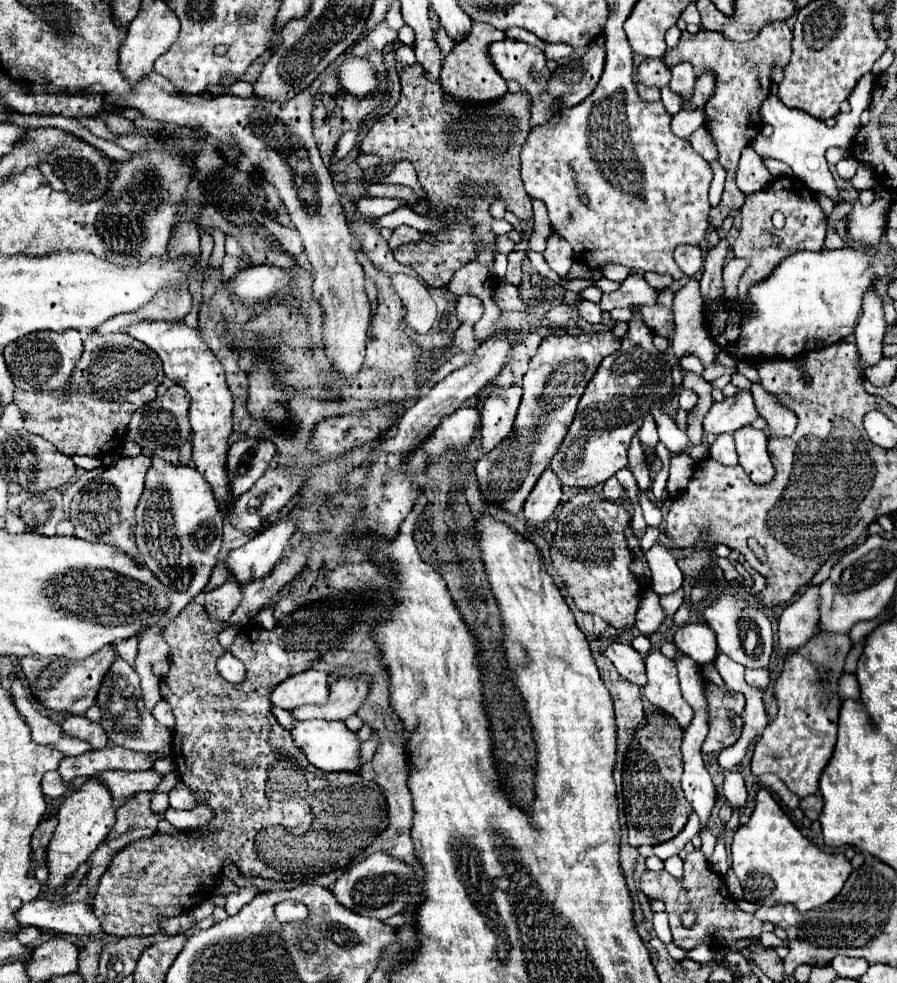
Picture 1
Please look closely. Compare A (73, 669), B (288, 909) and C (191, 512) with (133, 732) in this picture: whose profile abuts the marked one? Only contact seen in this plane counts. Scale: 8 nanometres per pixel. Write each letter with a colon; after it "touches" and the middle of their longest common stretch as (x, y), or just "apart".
A: touches (103, 679)
B: apart
C: touches (141, 690)

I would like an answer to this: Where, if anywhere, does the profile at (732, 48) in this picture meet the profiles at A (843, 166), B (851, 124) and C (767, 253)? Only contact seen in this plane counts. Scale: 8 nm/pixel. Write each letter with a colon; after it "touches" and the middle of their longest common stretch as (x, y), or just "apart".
A: apart
B: touches (759, 110)
C: touches (743, 202)

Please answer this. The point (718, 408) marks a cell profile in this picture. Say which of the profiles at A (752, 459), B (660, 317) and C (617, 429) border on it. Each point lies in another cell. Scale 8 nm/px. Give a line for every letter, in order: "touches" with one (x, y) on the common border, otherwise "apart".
A: touches (741, 427)
B: apart
C: apart

